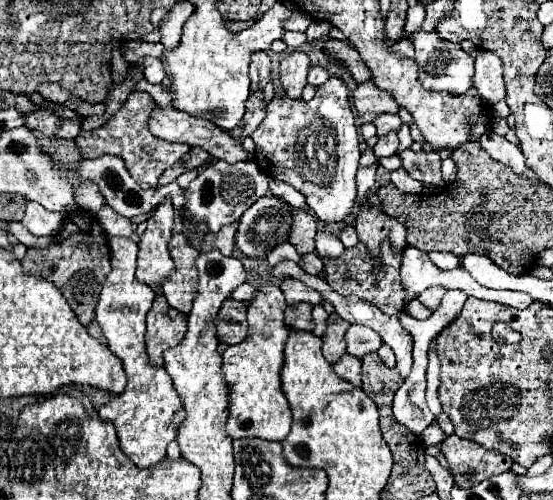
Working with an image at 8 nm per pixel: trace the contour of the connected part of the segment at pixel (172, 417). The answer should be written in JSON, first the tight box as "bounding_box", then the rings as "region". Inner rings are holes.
{"bounding_box":[95,237,185,469],"region":[[[111,237],[111,271],[103,281],[95,319],[99,321],[107,347],[123,361],[127,373],[127,387],[121,395],[113,397],[99,409],[101,419],[111,421],[117,427],[117,437],[123,453],[141,469],[153,467],[165,459],[167,445],[177,437],[177,431],[185,419],[183,401],[173,387],[171,377],[163,367],[153,367],[145,349],[145,315],[151,309],[155,291],[135,279],[137,243],[125,237]]]}

